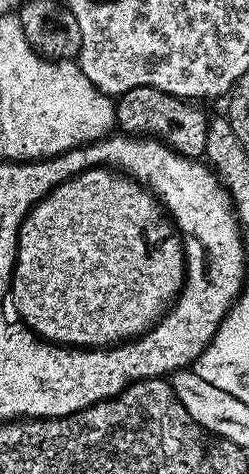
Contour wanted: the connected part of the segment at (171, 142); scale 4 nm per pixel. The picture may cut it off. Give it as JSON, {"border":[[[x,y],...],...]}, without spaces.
{"border":[[[136,87],[116,96],[115,123],[122,132],[159,139],[173,148],[178,155],[200,160],[205,153],[210,116],[205,115],[204,106],[188,99],[180,99],[163,89]]]}

